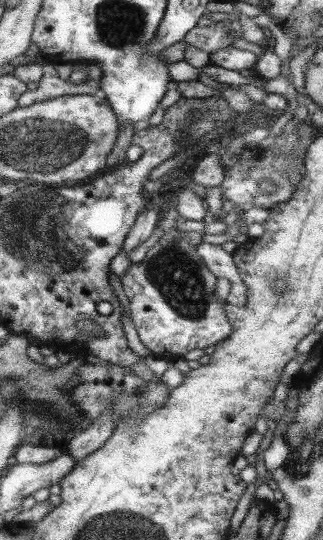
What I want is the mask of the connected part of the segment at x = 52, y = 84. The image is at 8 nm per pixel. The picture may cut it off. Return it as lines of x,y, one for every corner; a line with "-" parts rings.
51,63
42,64
42,67
44,67
44,77
38,81
40,87
36,91
26,91
20,97
18,107
29,107
34,103
65,95
93,95
98,93
98,87
90,87
90,85
85,84
71,85
67,81
61,80

